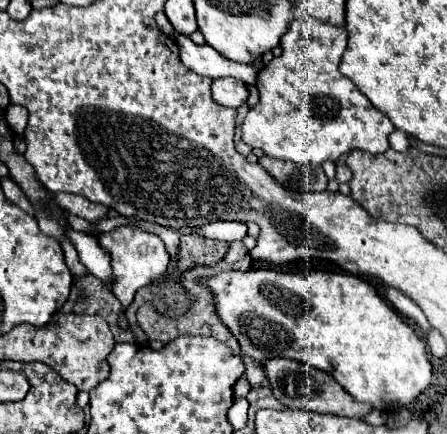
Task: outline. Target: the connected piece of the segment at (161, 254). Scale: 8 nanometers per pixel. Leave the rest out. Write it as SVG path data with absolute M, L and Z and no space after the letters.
M118 226L112 232L98 234L100 246L112 256L112 280L110 280L110 292L120 300L124 308L132 302L138 288L148 286L154 282L154 278L166 274L168 268L168 252L164 248L162 238L150 232L142 232L130 226Z

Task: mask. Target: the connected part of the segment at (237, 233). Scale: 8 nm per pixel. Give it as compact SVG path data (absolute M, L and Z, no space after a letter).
M212 222L196 230L202 236L212 236L216 240L234 242L242 240L247 235L247 225L243 222Z

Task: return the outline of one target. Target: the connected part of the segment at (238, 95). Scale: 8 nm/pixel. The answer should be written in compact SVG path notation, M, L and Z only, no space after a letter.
M216 78L212 80L212 98L228 108L238 108L248 98L248 88L236 78Z

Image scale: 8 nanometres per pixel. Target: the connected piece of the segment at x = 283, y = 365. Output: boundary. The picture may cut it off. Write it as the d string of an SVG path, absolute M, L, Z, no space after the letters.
M274 358L264 364L264 370L272 386L274 398L288 408L304 408L304 410L312 410L320 414L336 414L336 416L350 416L350 418L364 418L366 414L374 410L372 404L364 404L348 396L348 392L344 392L344 388L332 376L328 376L328 372L316 370L310 364L286 360L286 358Z

